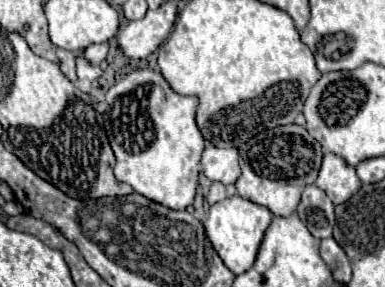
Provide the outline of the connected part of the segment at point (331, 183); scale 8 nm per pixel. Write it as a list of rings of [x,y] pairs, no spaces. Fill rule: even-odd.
[[[326,154],[322,160],[322,168],[316,180],[316,186],[322,188],[330,200],[338,206],[350,200],[354,192],[360,188],[360,180],[356,176],[356,170],[350,168],[340,156]]]

